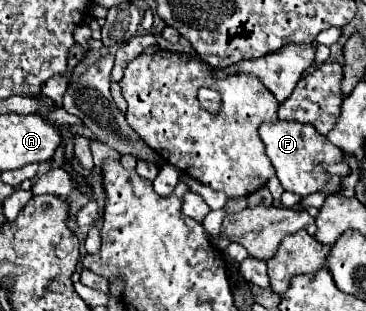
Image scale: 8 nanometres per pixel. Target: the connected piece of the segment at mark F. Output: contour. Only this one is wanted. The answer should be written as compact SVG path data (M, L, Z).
M276 121L276 123L262 125L260 137L266 145L266 155L270 157L276 169L276 177L280 179L284 191L296 193L300 197L312 195L316 191L324 195L340 193L340 183L348 175L350 167L344 161L342 149L332 145L312 125L298 123L298 121Z

